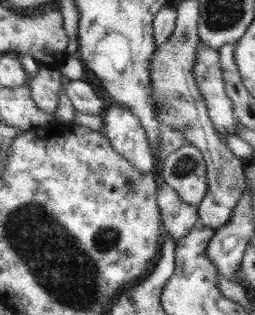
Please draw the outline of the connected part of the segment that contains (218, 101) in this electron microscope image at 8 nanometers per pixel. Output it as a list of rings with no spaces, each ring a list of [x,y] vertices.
[[[201,43],[197,48],[193,75],[197,79],[197,87],[203,95],[212,125],[221,136],[224,136],[236,132],[237,119],[233,112],[231,98],[225,91],[219,59],[218,50]]]

